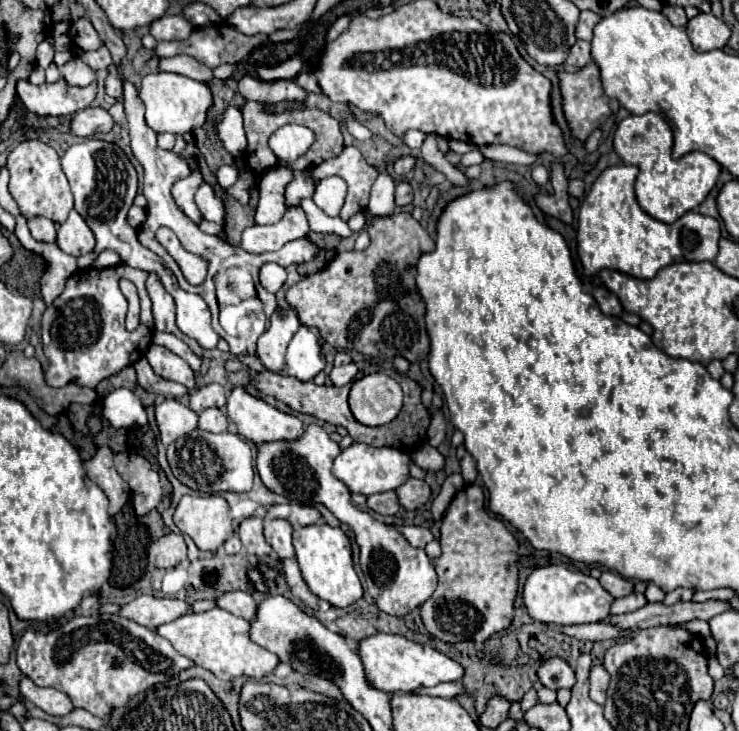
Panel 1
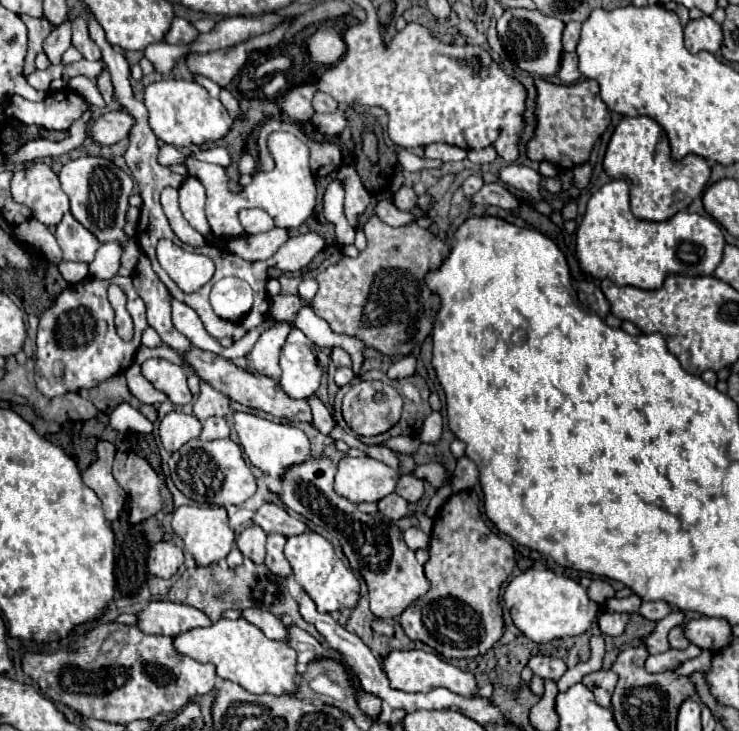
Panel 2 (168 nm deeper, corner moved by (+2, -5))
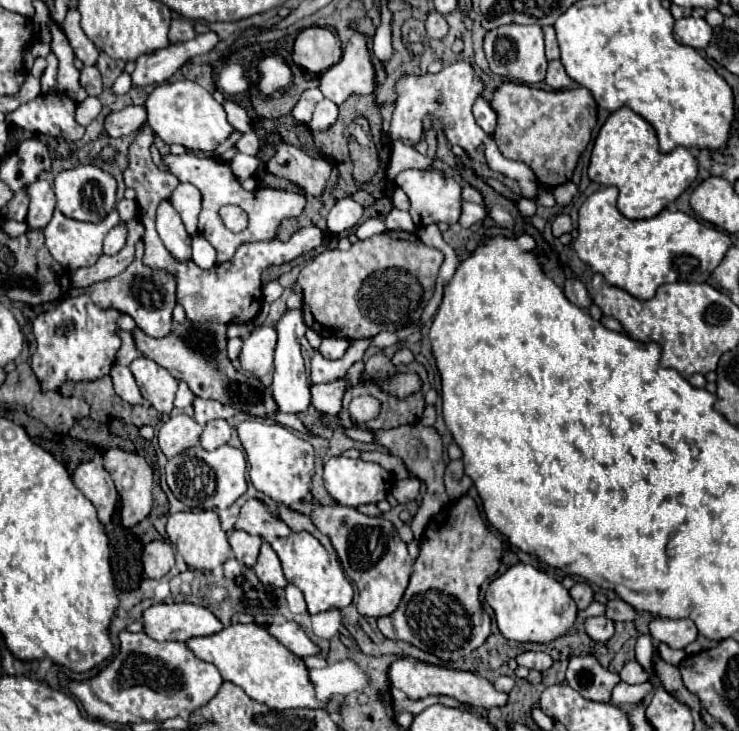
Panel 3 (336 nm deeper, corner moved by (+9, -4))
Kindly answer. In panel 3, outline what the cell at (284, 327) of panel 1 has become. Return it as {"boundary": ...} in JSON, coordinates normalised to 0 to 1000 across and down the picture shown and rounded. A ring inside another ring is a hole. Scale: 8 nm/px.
{"boundary":[[[350,446],[332,465],[329,479],[323,484],[326,503],[361,523],[369,509],[369,479],[372,479],[375,454],[364,446]]]}

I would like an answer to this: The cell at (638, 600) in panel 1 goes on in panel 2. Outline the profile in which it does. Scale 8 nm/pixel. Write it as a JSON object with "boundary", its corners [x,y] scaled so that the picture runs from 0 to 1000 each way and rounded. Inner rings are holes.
{"boundary":[[[817,836],[809,844],[812,863],[820,869],[842,869],[850,850],[853,850],[853,839],[823,839],[823,836]]]}

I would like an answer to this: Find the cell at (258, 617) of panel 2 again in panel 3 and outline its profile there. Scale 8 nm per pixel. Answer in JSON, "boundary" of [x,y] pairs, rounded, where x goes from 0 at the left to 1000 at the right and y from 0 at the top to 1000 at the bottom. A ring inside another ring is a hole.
{"boundary":[[[386,851],[386,854],[380,854],[380,856],[367,854],[367,856],[361,856],[361,862],[364,862],[367,870],[372,870],[383,884],[388,884],[399,897],[413,900],[413,897],[426,897],[426,895],[434,892],[432,884],[424,881],[424,878],[415,873],[415,867],[405,859],[402,851]]]}

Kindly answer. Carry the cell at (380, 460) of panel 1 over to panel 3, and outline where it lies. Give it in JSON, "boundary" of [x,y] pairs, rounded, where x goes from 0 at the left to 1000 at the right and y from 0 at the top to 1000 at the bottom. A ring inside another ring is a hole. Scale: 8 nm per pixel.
{"boundary":[[[456,624],[456,627],[445,627],[437,643],[437,659],[440,659],[440,670],[445,673],[445,679],[461,689],[461,692],[475,692],[483,695],[488,689],[510,689],[516,684],[524,681],[529,665],[532,665],[532,651],[516,640],[507,632],[494,632],[494,629],[475,629],[467,624]]]}

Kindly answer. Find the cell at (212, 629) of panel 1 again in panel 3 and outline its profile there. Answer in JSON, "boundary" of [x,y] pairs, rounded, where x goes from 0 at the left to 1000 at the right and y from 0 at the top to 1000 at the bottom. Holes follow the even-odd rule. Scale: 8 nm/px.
{"boundary":[[[313,854],[288,870],[258,873],[253,884],[275,906],[286,906],[299,919],[302,930],[310,930],[332,944],[348,960],[361,963],[369,971],[388,969],[437,969],[442,960],[426,955],[426,941],[418,930],[415,911],[407,900],[391,892],[375,878],[359,856],[350,854]]]}

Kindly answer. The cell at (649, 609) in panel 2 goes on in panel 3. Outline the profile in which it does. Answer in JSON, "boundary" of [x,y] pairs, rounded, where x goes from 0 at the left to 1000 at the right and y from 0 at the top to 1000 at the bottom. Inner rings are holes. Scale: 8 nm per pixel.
{"boundary":[[[829,818],[819,826],[819,843],[829,851],[851,851],[851,848],[859,848],[865,843],[862,834],[857,834],[848,824],[843,824],[840,818]]]}

